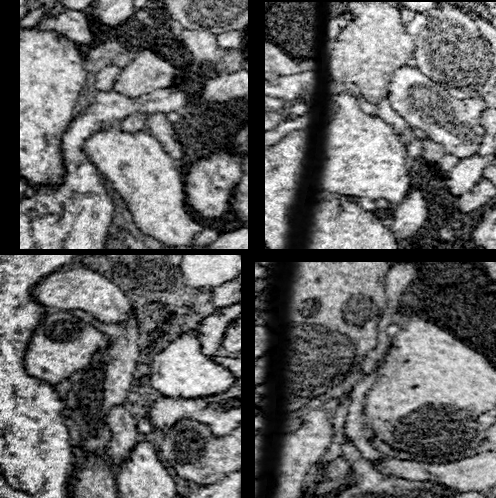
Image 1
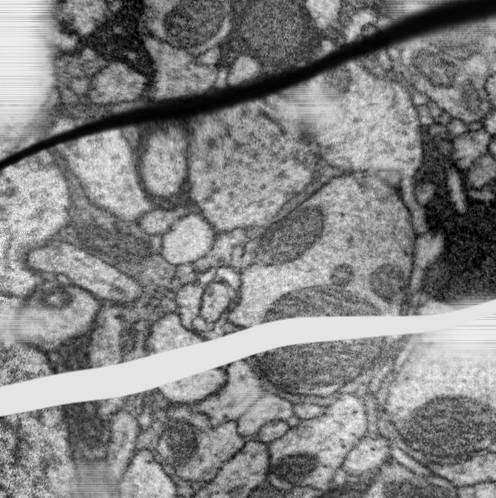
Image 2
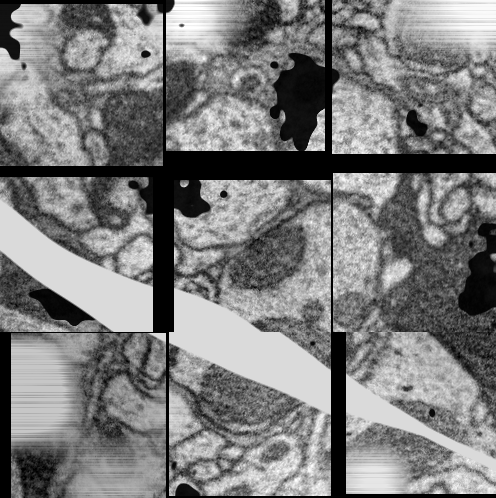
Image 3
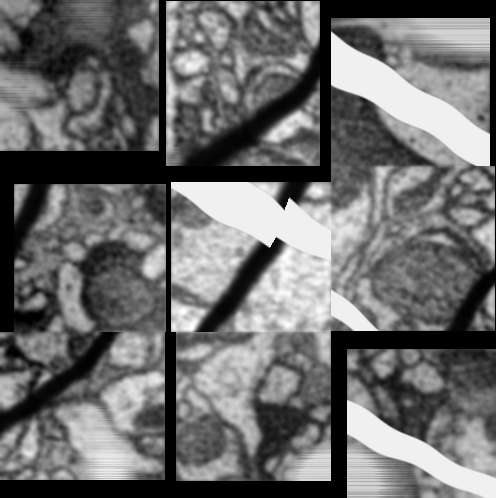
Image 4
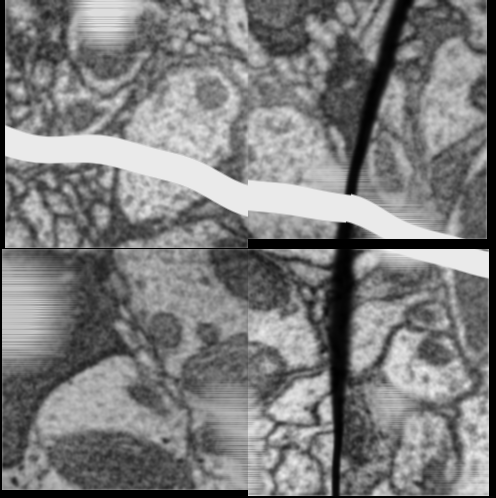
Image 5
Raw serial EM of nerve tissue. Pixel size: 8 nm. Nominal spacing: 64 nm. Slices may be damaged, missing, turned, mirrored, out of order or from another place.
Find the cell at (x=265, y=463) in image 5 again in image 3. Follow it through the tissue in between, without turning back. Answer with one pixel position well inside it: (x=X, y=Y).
(x=202, y=472)

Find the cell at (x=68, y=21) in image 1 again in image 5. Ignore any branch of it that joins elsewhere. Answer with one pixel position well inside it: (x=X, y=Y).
(x=425, y=2)

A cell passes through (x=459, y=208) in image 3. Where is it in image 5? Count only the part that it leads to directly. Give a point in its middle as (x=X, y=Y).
(x=68, y=236)

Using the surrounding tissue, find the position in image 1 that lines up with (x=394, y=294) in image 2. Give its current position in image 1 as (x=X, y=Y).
(x=369, y=321)

